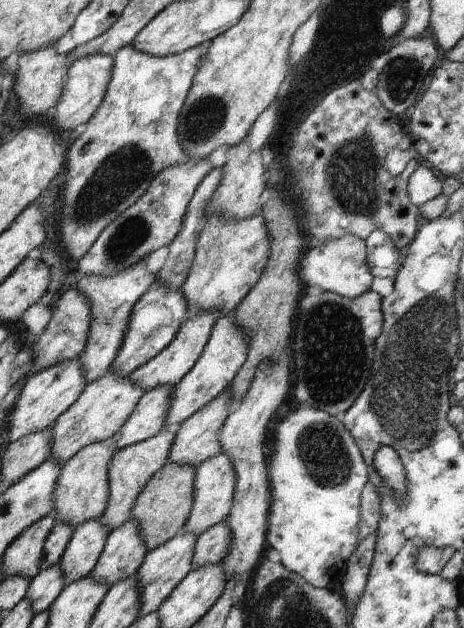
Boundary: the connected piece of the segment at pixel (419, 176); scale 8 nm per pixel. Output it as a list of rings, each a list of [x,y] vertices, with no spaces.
[[[419,164],[408,180],[407,194],[412,203],[419,207],[439,196],[442,193],[442,188],[441,180],[431,169]]]

